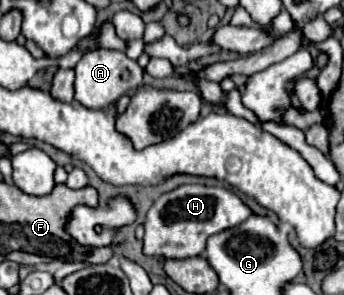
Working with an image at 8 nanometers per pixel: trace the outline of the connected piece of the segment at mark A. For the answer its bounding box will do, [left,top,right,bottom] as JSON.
[76,48,144,110]

